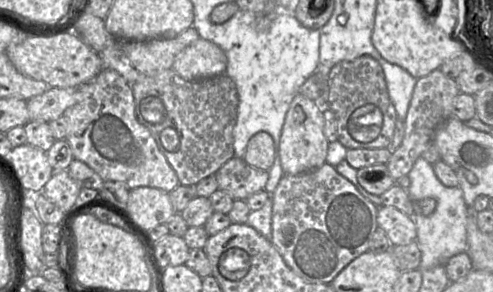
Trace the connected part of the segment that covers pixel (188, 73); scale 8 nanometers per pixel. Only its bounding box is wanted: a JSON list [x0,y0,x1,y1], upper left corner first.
[172,37,227,81]

